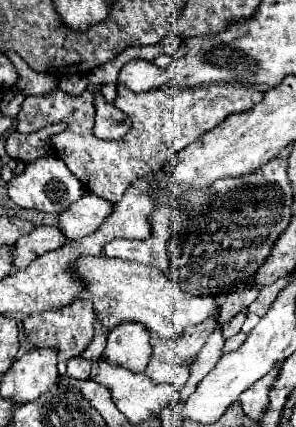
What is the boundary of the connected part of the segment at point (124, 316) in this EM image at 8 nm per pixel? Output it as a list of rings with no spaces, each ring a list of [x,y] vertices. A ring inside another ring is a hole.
[[[81,257],[71,267],[73,275],[81,279],[91,297],[95,319],[109,333],[121,323],[141,323],[159,339],[179,339],[189,327],[203,323],[203,319],[219,317],[221,305],[211,297],[195,297],[181,291],[163,273],[135,261],[107,259],[107,257]]]

